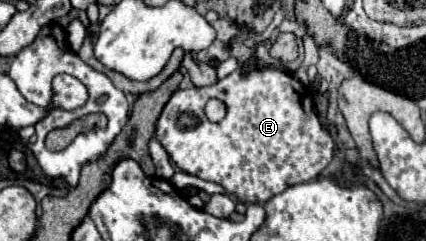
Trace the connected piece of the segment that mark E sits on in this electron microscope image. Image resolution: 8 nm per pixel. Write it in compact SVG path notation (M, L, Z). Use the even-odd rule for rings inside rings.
M262 67L250 73L234 71L212 87L178 89L170 97L158 119L156 137L168 151L170 159L182 171L222 185L228 195L236 197L242 203L266 203L272 195L284 191L284 187L290 187L292 183L316 179L334 155L334 141L318 121L310 89L296 81L292 75L286 75L286 71L276 67ZM212 97L224 101L228 107L226 117L218 123L212 123L204 115L204 105Z

